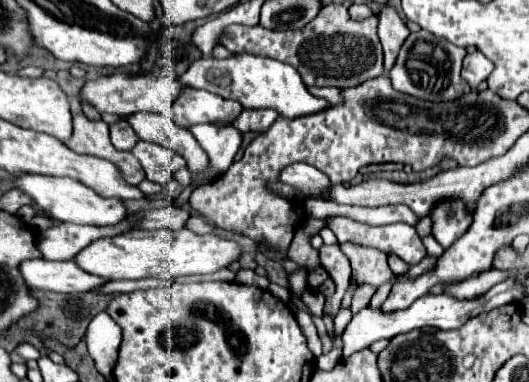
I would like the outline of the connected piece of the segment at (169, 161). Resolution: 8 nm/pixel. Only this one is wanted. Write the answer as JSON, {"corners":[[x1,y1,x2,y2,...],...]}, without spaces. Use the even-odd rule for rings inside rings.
{"corners":[[139,139,136,149,132,147,132,153,134,151,136,151,138,161,144,167,146,179,162,185,164,189,168,187,174,173,186,167,186,161,182,159,182,155,178,155,176,151,168,151,166,147,156,145,156,143,148,143,148,141]]}

